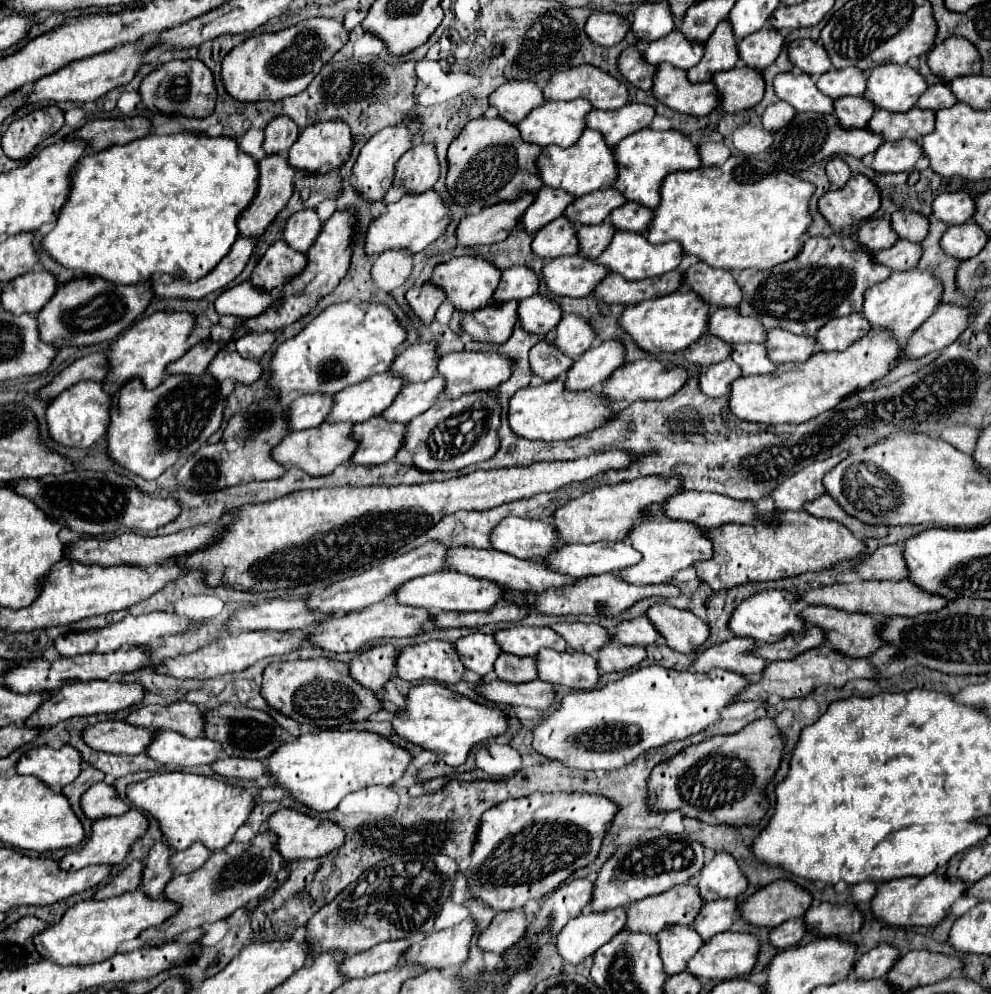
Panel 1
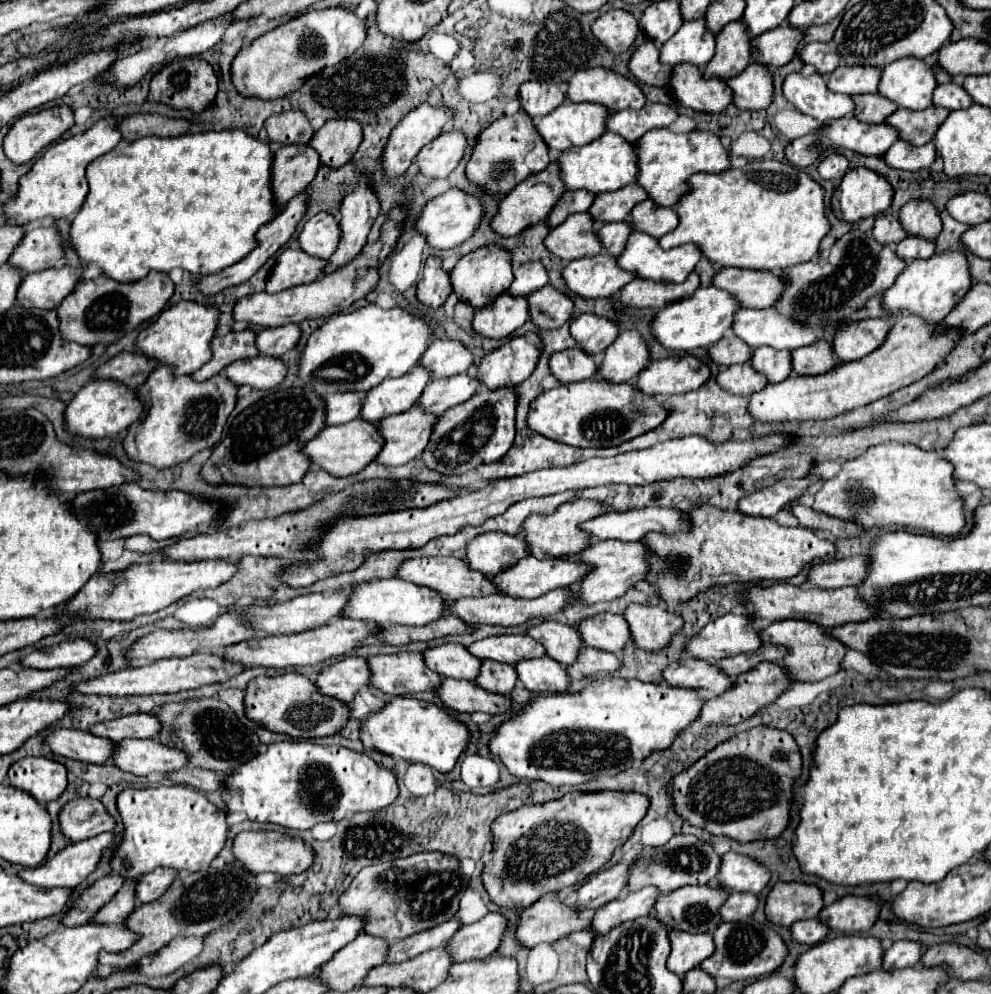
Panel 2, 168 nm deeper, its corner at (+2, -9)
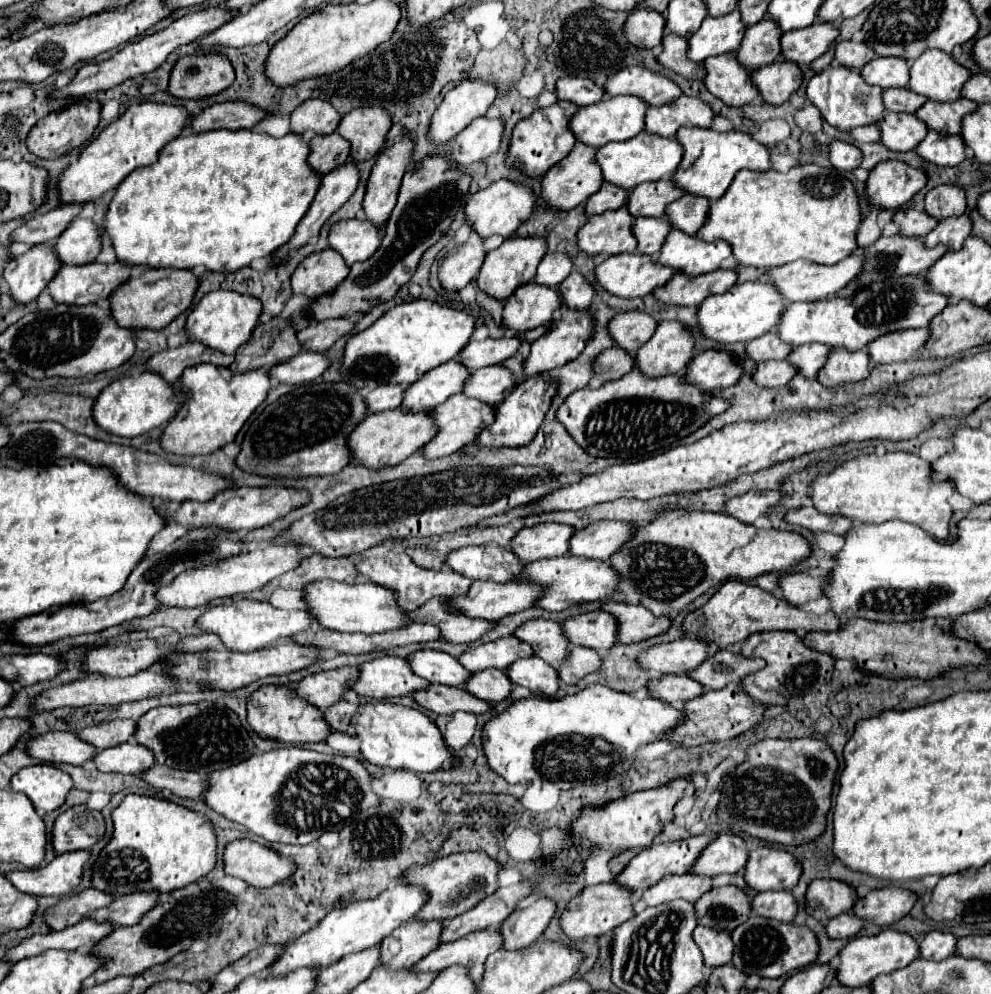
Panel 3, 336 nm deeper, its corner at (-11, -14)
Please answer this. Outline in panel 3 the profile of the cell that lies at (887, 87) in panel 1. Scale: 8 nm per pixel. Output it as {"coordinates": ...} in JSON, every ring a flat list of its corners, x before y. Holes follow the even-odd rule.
{"coordinates":[[931,49,913,61,907,89,935,103,951,103,959,99,959,91,969,75,971,73,953,61,951,55]]}

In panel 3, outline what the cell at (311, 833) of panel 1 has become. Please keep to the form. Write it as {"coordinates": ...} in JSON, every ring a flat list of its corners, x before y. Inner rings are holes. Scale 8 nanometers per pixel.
{"coordinates":[[237,839,225,847,225,873,243,879,253,887,271,887,289,879,295,861,279,855,275,849,251,839]]}

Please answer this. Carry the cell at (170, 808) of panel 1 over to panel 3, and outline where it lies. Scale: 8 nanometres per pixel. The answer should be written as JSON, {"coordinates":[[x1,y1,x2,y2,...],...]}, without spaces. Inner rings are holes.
{"coordinates":[[127,795,113,811,113,827,113,839,93,865,93,887,111,895,185,887,205,877,217,863,215,825,169,799]]}

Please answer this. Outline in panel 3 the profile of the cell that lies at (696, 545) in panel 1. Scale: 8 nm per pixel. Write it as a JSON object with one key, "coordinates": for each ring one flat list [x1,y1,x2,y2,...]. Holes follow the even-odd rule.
{"coordinates":[[565,555,565,557,557,557,557,559,543,559,543,561,529,563,519,579,529,579,529,581,535,581,535,583,547,587,545,595,537,603,539,607,543,607,547,611,565,611,573,605,611,599,613,593,617,591,621,575,611,567,609,561,575,559,575,555]]}

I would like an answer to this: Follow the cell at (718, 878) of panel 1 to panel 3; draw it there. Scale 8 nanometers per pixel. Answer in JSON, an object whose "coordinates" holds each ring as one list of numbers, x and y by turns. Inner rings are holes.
{"coordinates":[[757,847,749,851,745,865,745,883,753,891,793,889,799,881,801,867,797,859,781,849]]}

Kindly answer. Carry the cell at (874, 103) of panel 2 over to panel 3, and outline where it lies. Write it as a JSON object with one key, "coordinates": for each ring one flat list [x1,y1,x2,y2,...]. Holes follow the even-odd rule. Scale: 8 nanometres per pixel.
{"coordinates":[[905,87,883,91,883,105,887,111,893,111,893,113,915,113,925,101,927,101,927,97,911,93]]}

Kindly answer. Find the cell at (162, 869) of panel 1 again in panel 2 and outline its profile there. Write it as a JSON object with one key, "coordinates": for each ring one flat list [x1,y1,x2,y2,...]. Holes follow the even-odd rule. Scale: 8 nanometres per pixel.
{"coordinates":[[130,880,128,884,124,884,118,890,118,894,110,902,106,902,90,922,98,922,104,926,120,926,126,920,126,916,136,908,136,902,132,898,134,896,134,892,132,892,134,882,136,880]]}

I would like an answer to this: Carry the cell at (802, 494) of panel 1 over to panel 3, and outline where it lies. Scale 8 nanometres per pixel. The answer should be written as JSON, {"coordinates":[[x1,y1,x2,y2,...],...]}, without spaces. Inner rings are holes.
{"coordinates":[[749,491,737,499,729,499,725,503,725,513,731,513,731,517,741,519,743,523,753,523,767,515,781,499,781,491]]}

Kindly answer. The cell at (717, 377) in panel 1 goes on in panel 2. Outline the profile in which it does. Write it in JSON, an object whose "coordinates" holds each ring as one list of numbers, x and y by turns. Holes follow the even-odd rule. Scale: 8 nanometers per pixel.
{"coordinates":[[750,362,732,364,730,368,722,370,716,380,724,390,728,390,730,394,738,394,738,396,750,396,754,392,760,392,768,384,766,376,754,370]]}

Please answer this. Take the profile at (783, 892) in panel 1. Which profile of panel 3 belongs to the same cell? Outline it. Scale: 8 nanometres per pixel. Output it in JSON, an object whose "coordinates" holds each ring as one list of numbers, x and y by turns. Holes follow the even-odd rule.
{"coordinates":[[815,879,805,895,805,911,821,923,851,911,857,897,853,887,835,879]]}

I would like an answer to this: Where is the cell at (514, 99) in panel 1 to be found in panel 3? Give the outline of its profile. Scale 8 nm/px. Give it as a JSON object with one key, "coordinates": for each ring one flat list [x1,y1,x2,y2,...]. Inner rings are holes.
{"coordinates":[[581,77,559,79,555,85,555,93,557,93,557,101,569,101,575,103,577,107,597,103,605,95,605,91,597,87,591,79,581,79]]}

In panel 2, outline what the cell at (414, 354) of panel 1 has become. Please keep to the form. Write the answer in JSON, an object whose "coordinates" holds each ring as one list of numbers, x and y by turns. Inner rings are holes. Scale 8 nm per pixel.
{"coordinates":[[436,340,428,346,420,364,432,370,432,378,442,378,466,372,474,358,468,346,458,340]]}

